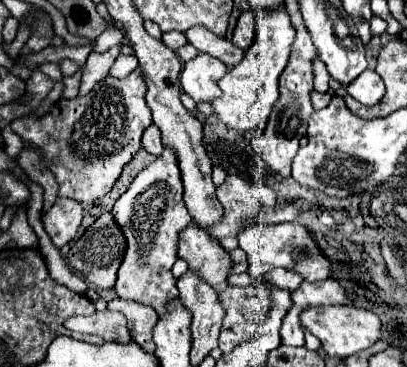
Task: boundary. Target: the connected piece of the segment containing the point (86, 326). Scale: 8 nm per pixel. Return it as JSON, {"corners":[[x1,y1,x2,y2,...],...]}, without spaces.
{"corners":[[94,311,88,317,70,317,64,321,64,327,76,333,90,333,90,335,100,335,104,341,114,341,114,343,128,343,132,341,126,319,120,311]]}

